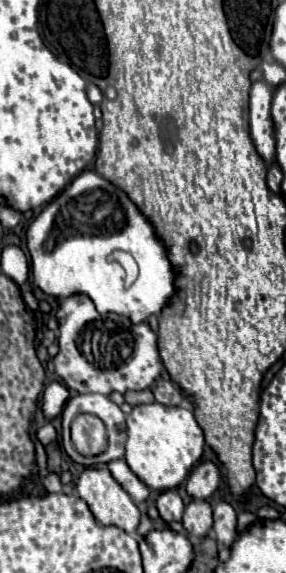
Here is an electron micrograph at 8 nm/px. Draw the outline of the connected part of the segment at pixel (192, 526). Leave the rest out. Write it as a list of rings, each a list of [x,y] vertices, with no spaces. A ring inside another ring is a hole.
[[[193,499],[183,513],[183,525],[191,533],[191,539],[197,541],[207,535],[213,525],[213,511],[205,499]]]

